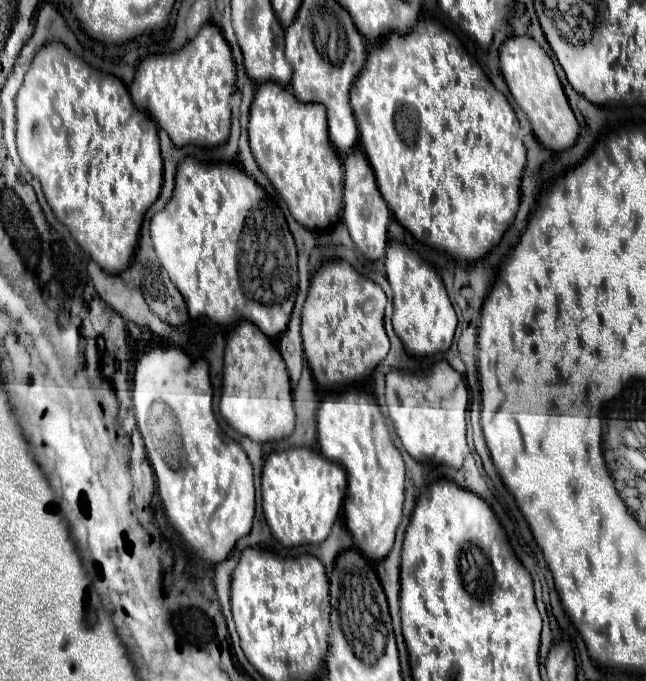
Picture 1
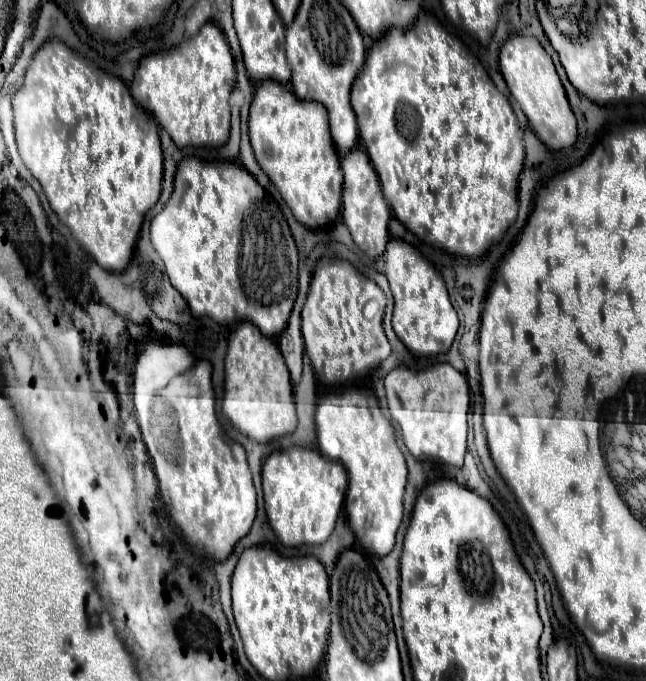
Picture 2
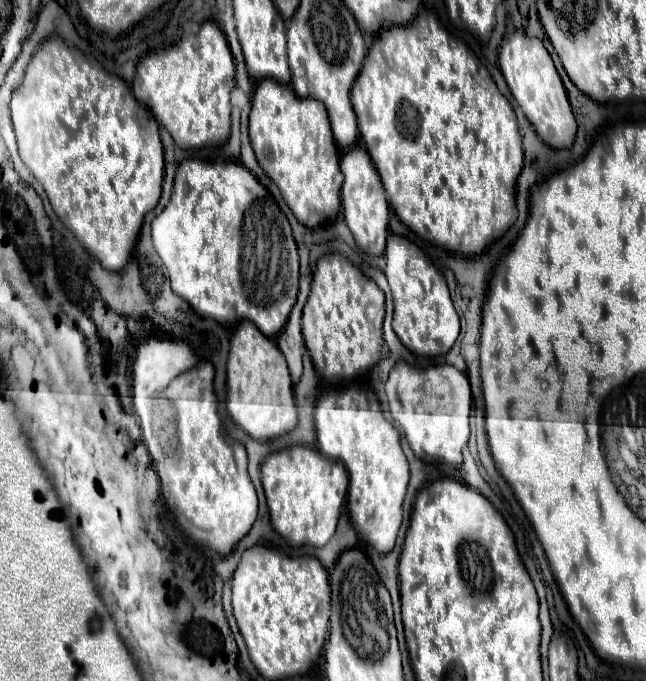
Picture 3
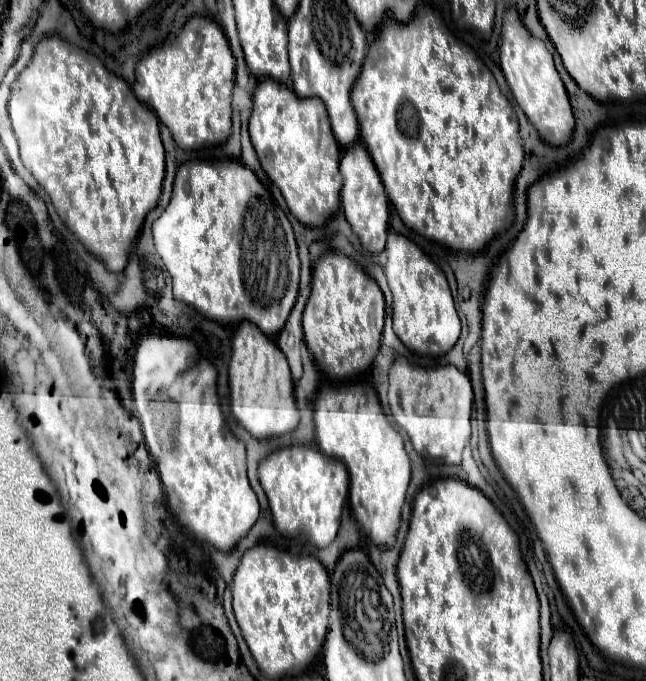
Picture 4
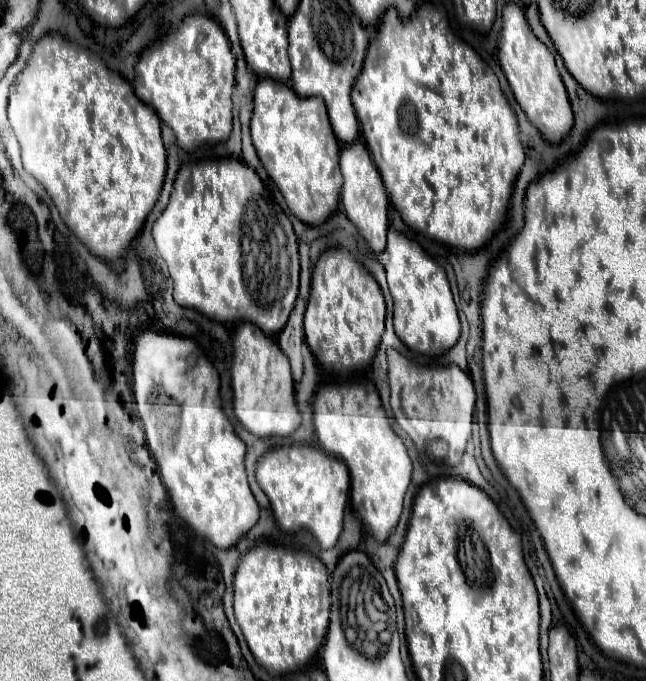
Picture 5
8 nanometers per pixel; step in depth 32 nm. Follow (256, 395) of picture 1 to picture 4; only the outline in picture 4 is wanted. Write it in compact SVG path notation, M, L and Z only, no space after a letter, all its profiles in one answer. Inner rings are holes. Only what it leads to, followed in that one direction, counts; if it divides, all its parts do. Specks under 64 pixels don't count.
M242 322L232 338L232 358L228 366L230 376L230 412L236 422L250 432L254 438L270 438L292 432L300 414L294 402L294 384L290 378L290 368L286 356L256 328L252 322Z

